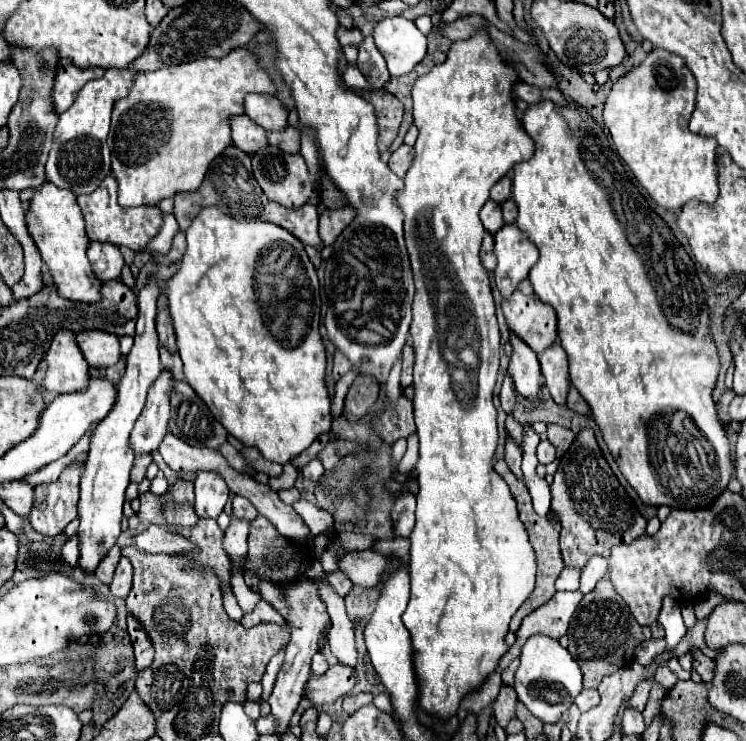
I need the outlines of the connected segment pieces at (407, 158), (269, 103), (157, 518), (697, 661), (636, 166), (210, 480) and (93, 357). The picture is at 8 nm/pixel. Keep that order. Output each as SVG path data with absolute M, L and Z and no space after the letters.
M403 144L399 150L395 150L395 152L391 154L391 158L389 158L389 168L391 168L399 178L403 178L413 160L415 160L415 150L413 150L411 146Z
M249 94L245 98L245 114L265 130L281 132L287 128L289 108L273 94Z
M145 492L139 496L141 500L141 510L139 510L139 518L141 520L149 520L161 528L171 528L165 524L165 518L163 518L163 508L159 508L159 498L153 496L151 492Z
M691 648L693 662L692 669L701 675L704 682L710 682L714 677L715 664L712 659L704 655L698 648Z
M653 48L641 64L617 80L603 112L617 154L651 198L667 210L679 210L691 198L709 204L717 200L717 142L689 132L687 126L695 108L695 88L693 74L677 54Z
M197 472L195 478L195 514L199 518L217 518L227 502L229 488L219 474Z
M85 330L85 332L77 332L75 340L89 366L107 368L121 358L119 338L115 334L101 330Z

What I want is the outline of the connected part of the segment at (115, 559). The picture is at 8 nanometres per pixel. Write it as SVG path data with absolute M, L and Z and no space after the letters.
M113 546L113 548L109 550L109 554L105 556L105 560L99 564L95 576L97 576L103 584L111 584L113 572L115 572L115 568L117 568L117 564L119 564L119 558L121 558L121 548L119 548L119 546Z

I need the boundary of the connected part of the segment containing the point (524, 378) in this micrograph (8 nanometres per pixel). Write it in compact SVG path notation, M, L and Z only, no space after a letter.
M513 332L509 334L509 342L513 346L513 354L509 358L509 374L519 394L537 398L541 386L541 370L537 354Z

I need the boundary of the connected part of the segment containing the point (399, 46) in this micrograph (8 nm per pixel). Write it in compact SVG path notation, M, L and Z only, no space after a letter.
M403 16L379 20L371 36L395 78L409 74L427 54L427 36Z

